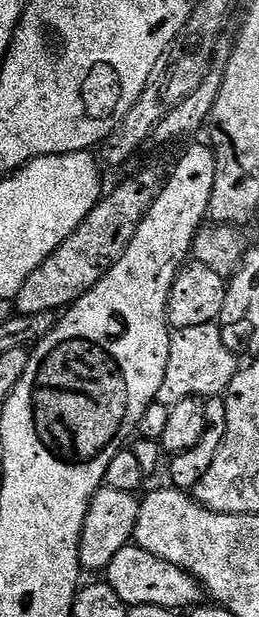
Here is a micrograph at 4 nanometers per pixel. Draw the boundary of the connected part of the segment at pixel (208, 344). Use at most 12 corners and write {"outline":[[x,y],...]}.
{"outline":[[217,323],[173,331],[157,403],[224,396],[238,356]]}

